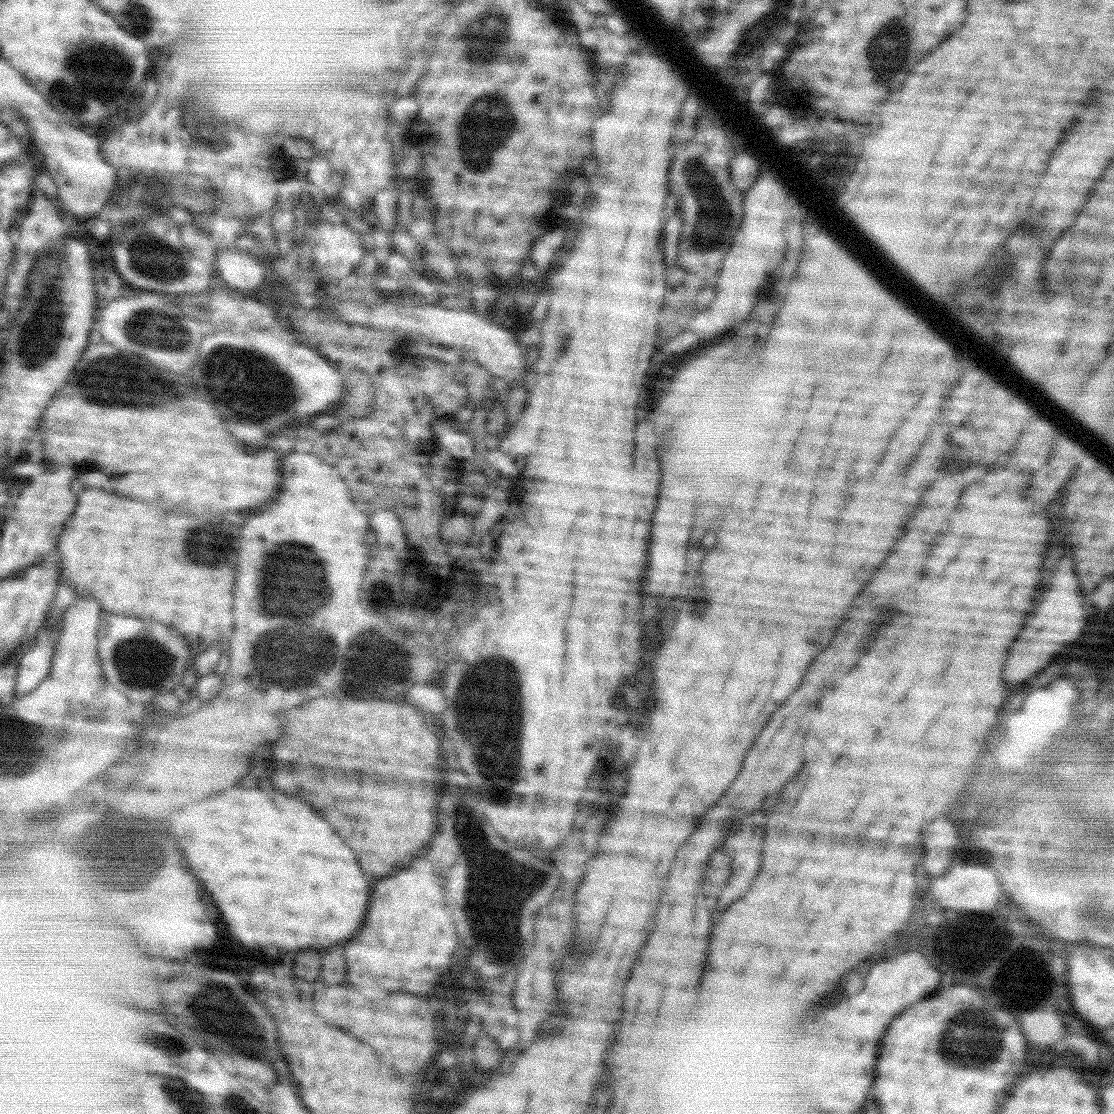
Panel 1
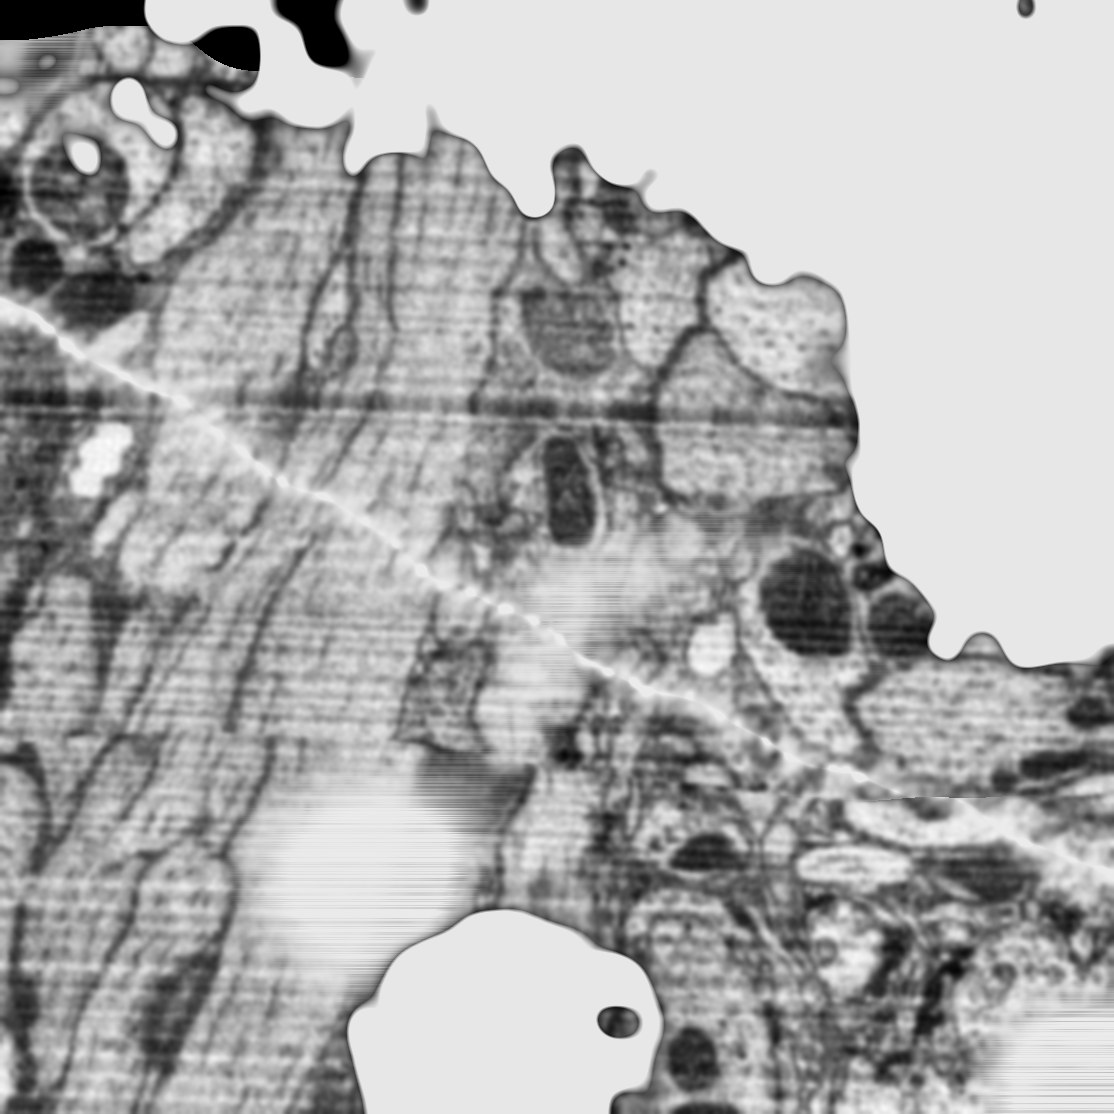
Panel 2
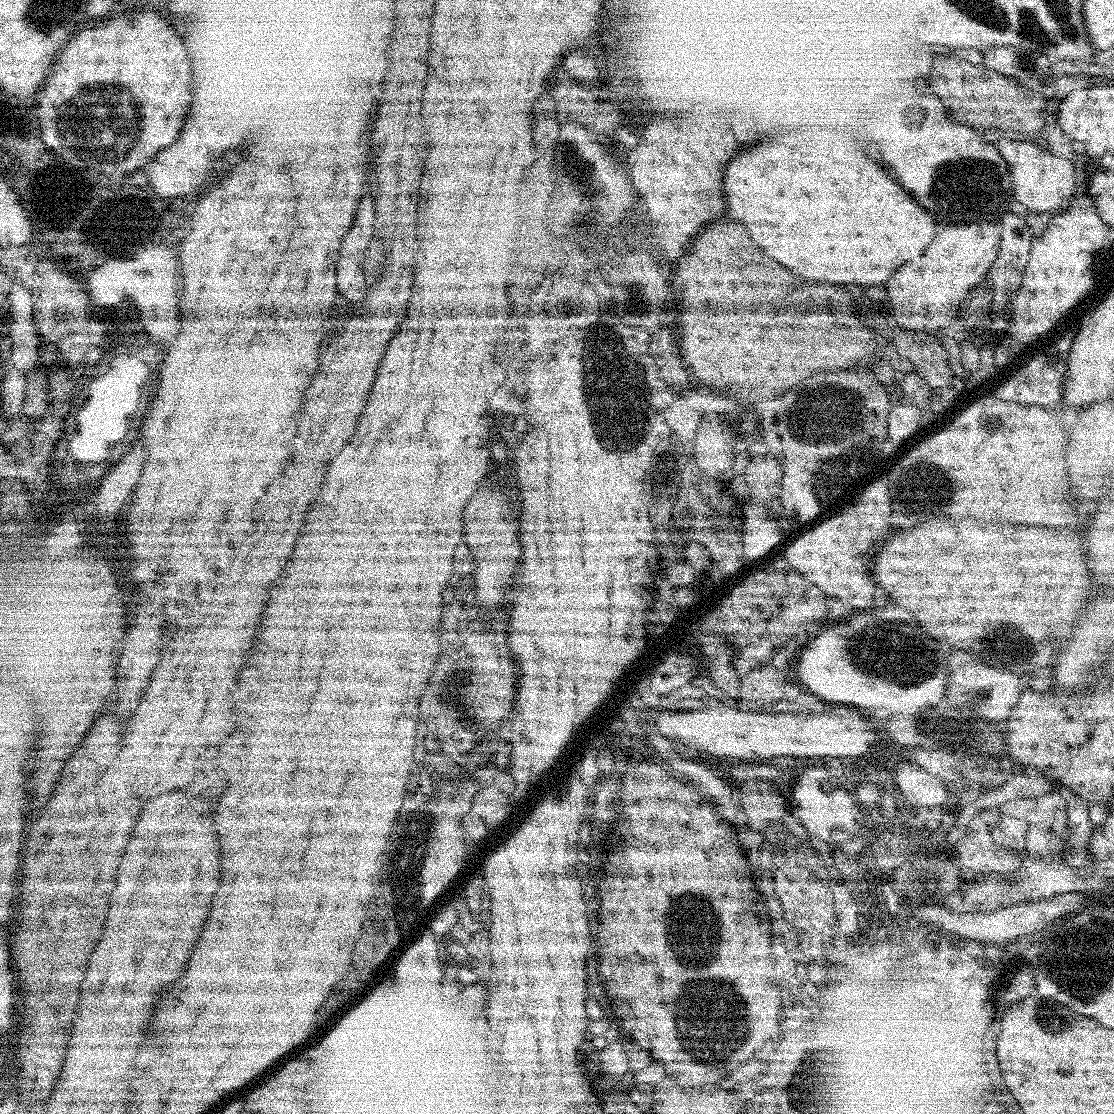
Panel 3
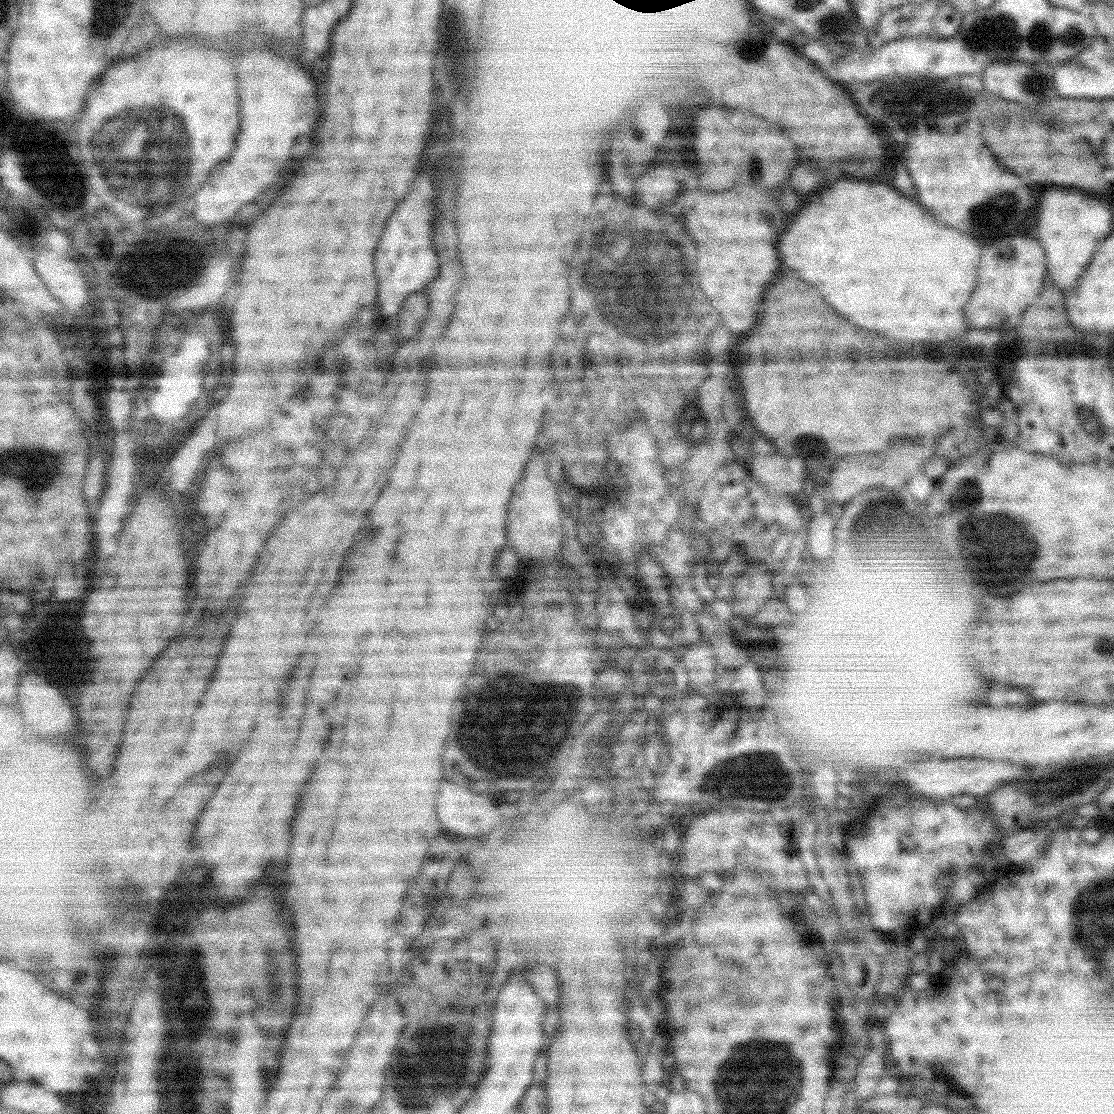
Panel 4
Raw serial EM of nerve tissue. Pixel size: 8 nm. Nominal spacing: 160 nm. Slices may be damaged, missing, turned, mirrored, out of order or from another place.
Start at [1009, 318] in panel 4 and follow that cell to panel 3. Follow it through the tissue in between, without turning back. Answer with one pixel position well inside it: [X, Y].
[925, 297]

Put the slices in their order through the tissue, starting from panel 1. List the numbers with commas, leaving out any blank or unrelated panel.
1, 3, 2, 4

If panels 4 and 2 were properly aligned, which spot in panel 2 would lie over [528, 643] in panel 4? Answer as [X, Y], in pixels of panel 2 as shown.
[458, 691]

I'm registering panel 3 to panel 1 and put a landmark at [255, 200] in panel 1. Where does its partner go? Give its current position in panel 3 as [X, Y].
[896, 851]

